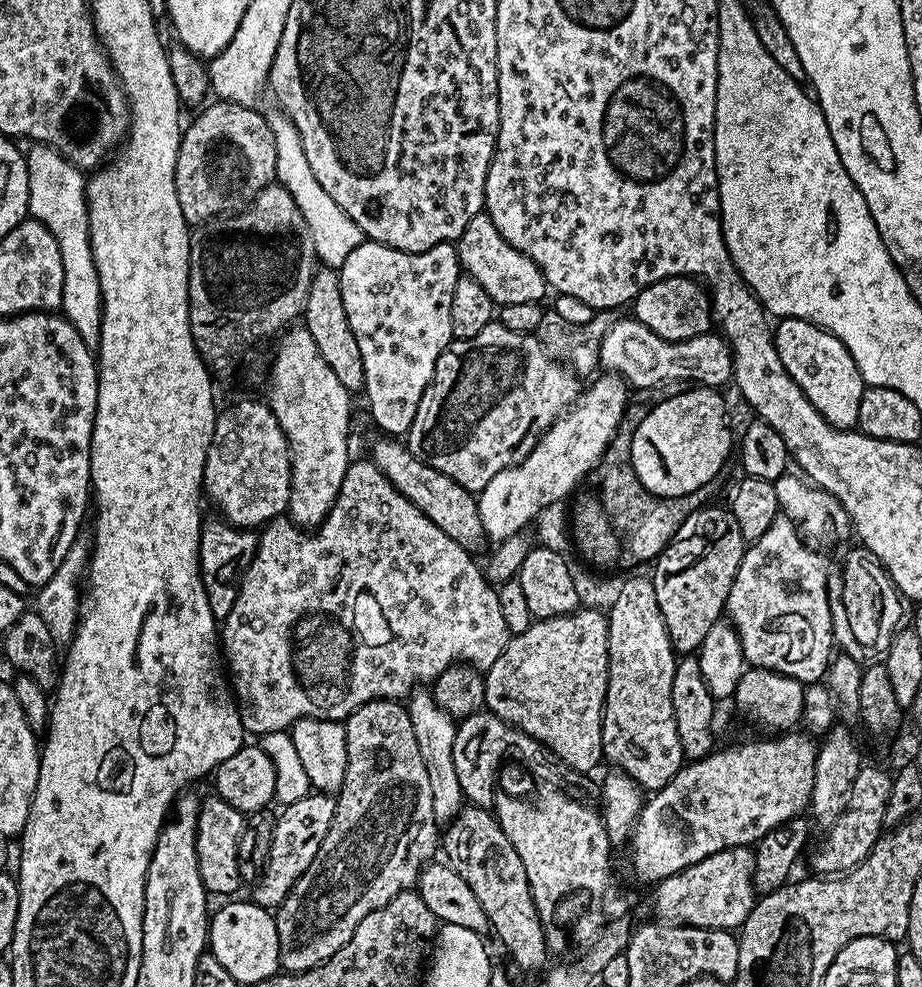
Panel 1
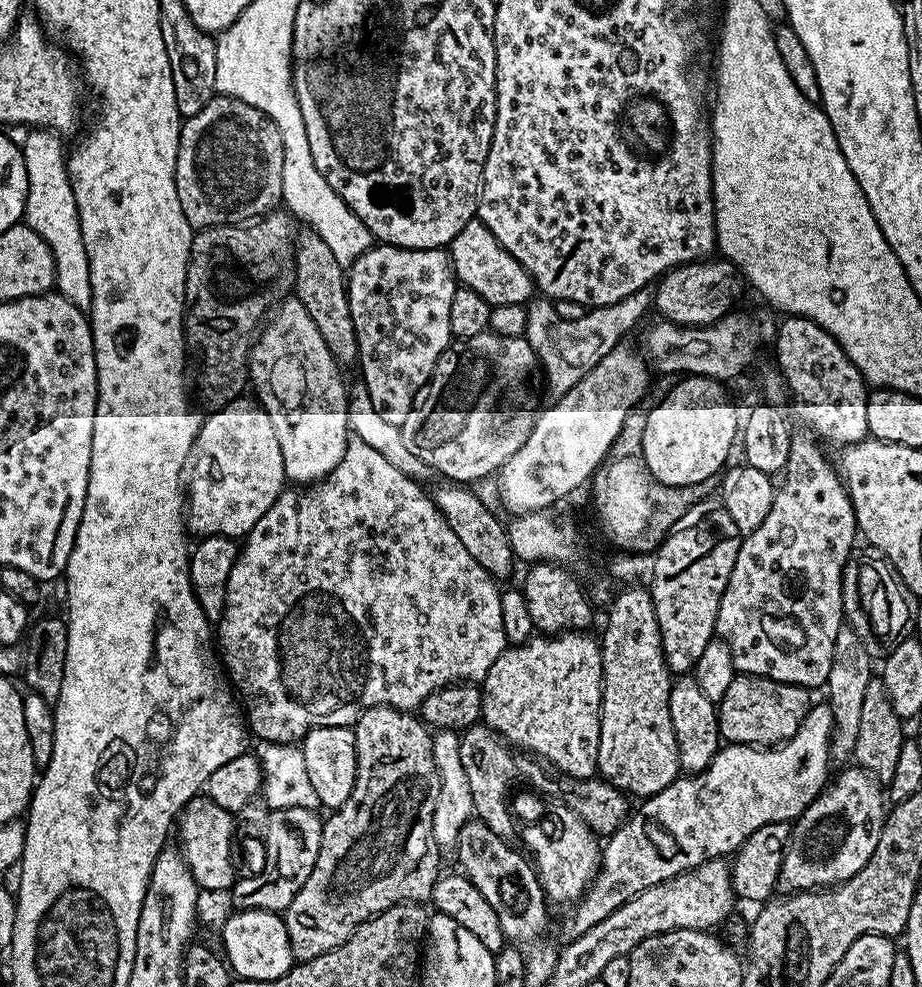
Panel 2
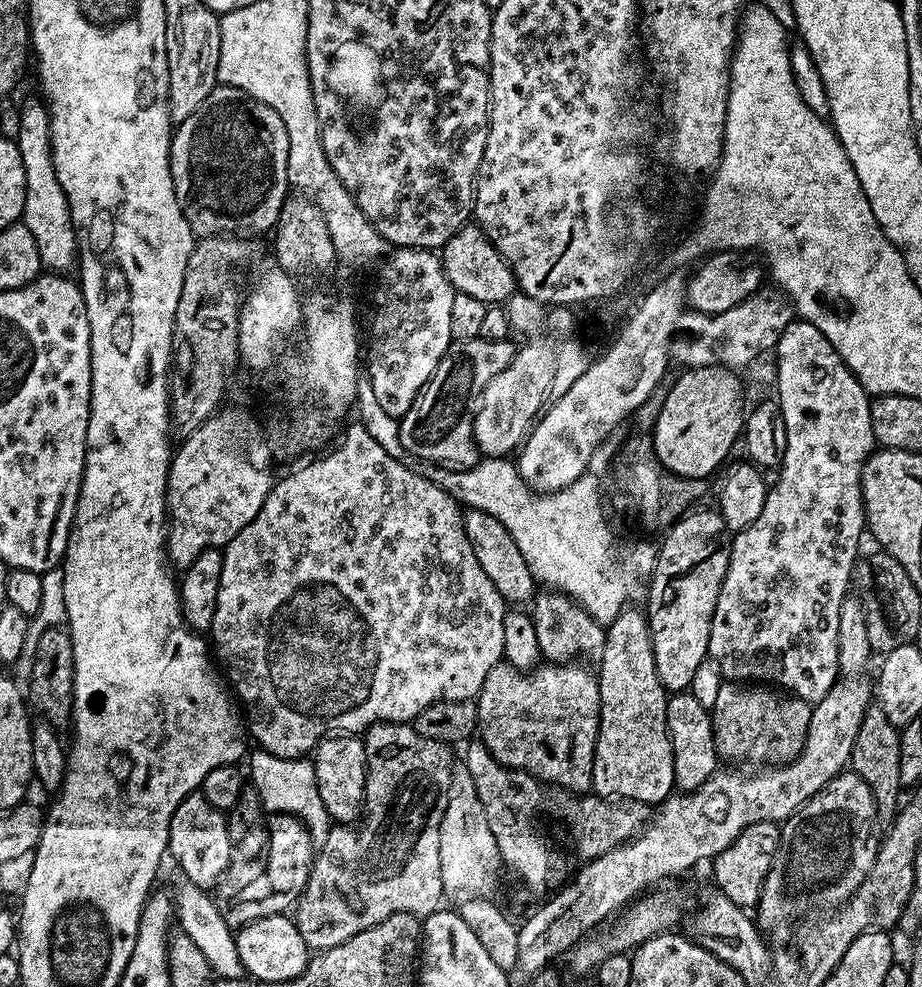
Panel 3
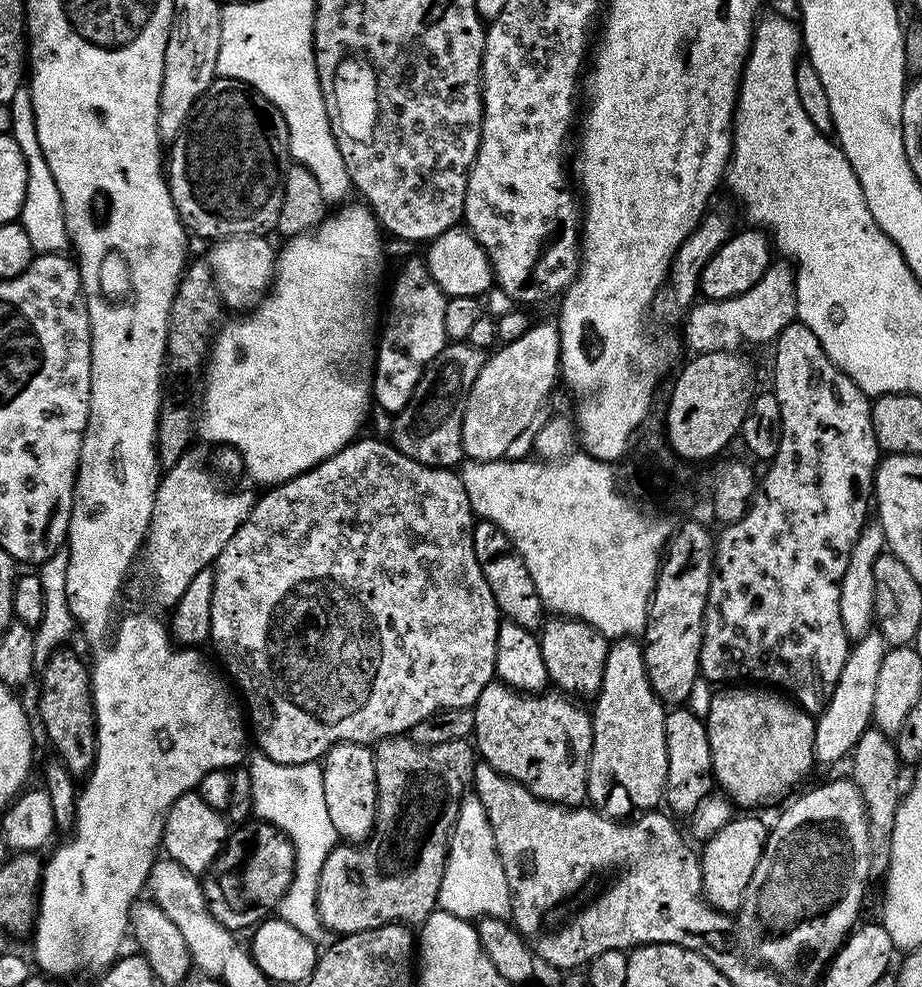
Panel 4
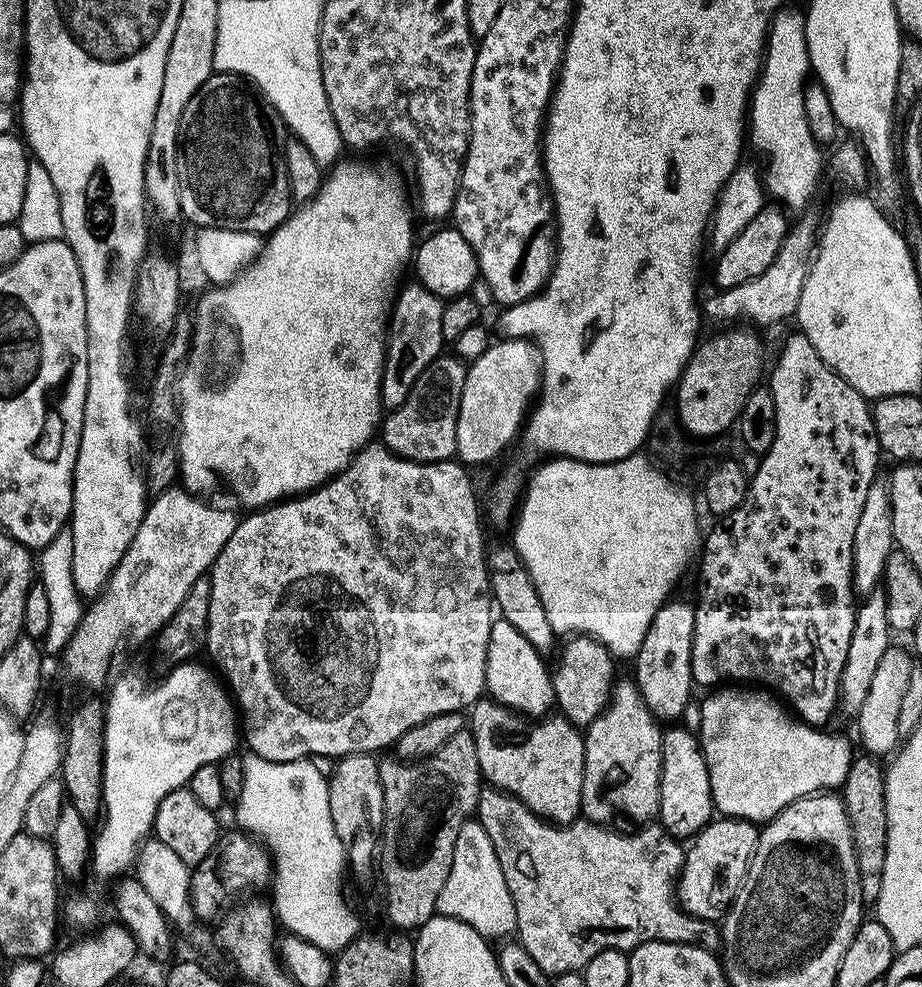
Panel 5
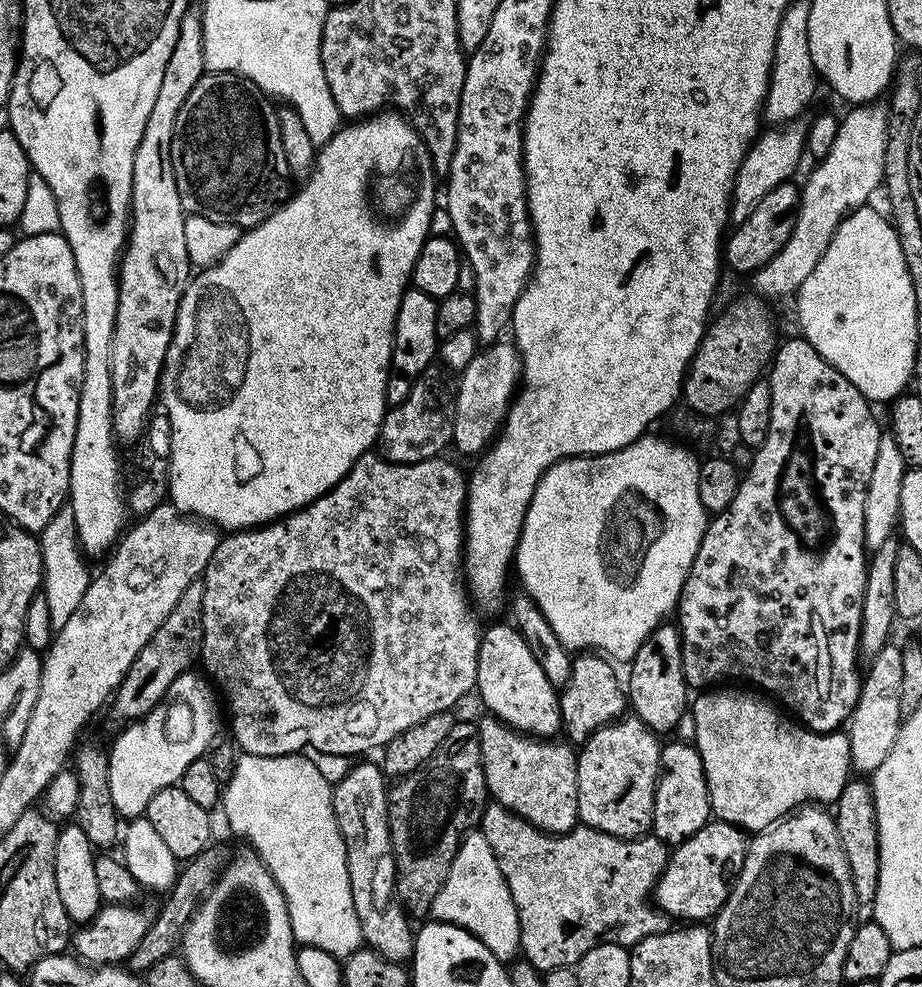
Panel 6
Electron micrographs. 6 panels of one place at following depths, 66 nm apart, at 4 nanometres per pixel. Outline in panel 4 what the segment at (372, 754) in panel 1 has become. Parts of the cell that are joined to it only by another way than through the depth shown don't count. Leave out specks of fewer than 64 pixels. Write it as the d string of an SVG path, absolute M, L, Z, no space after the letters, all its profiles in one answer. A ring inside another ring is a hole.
M407 735L387 736L384 740L377 740L372 748L374 754L374 774L378 786L378 806L376 807L376 821L372 827L372 833L368 835L363 844L337 843L332 853L326 858L326 866L322 868L322 874L318 884L318 910L320 921L325 929L332 934L347 934L349 932L361 932L367 928L377 928L383 924L395 924L397 922L409 926L419 926L431 912L438 908L438 890L442 886L442 874L448 861L448 841L452 839L452 827L456 821L456 815L460 809L460 802L464 799L472 783L472 770L478 763L477 753L468 740L455 740L454 742L442 742L442 746L424 748L410 739Z

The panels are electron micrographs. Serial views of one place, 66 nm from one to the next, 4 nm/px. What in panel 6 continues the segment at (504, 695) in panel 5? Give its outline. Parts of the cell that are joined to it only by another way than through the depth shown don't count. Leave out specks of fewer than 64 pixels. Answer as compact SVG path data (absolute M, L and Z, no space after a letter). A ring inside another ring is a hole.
M511 623L483 629L475 691L480 692L481 702L488 707L485 709L509 728L537 738L552 738L561 731L558 689L542 674L538 658L530 654L530 646L522 642L522 634Z

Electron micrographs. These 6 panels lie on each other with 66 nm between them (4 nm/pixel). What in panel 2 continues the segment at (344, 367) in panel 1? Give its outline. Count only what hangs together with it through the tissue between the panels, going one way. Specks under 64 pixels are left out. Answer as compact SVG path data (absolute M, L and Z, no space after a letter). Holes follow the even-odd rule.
M301 227L294 236L294 263L296 266L296 283L294 294L301 300L310 318L314 320L318 331L326 342L330 354L341 366L355 365L360 358L358 338L354 330L354 322L350 318L348 305L348 286L346 269L335 259L330 246L318 238L313 228Z

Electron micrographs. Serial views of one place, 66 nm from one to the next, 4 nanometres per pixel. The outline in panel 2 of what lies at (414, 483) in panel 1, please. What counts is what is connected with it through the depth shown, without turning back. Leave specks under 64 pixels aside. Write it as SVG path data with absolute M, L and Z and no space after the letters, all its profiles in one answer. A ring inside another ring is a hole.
M444 482L441 485L441 488L434 492L436 505L446 518L450 530L454 530L454 534L458 534L462 546L466 546L466 550L470 550L470 558L474 558L474 562L478 562L478 566L484 568L493 578L510 575L512 564L514 565L514 557L505 521L500 521L471 492L473 490L471 487L455 482Z

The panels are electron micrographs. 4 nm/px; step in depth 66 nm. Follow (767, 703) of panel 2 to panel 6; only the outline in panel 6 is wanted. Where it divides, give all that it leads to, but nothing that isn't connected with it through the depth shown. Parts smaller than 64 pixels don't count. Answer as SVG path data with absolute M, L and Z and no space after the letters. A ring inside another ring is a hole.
M724 686L719 690L701 691L697 695L700 697L697 700L695 697L690 704L696 731L694 743L706 770L712 816L733 824L735 828L744 829L745 833L756 834L771 828L793 810L809 802L820 806L835 805L842 790L848 785L850 773L853 771L847 735L840 730L811 732L803 724L785 715L775 703L769 702L763 695L752 690L739 692L736 688L739 687Z

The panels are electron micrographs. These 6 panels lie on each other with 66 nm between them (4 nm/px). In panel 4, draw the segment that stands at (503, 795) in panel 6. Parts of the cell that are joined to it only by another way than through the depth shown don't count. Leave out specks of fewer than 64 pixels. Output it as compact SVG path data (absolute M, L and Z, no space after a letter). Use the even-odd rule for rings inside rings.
M487 684L472 705L474 714L474 748L483 763L494 766L498 774L526 786L530 794L551 804L575 808L588 800L588 759L592 749L592 718L589 709L579 708L575 699L556 690L543 694L525 694L507 684Z

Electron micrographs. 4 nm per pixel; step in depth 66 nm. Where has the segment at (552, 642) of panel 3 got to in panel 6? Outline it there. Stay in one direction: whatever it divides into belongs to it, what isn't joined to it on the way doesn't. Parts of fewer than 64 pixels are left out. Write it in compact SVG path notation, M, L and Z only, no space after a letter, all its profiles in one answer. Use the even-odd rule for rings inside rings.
M591 650L577 655L572 661L570 678L559 689L562 732L573 745L583 746L595 732L629 711L625 685L616 677L617 665L609 657Z

